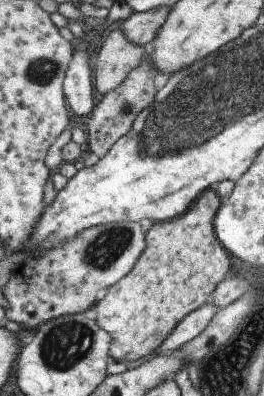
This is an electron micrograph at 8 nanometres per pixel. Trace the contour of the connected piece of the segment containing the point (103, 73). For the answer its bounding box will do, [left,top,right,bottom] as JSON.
[94,28,148,96]

